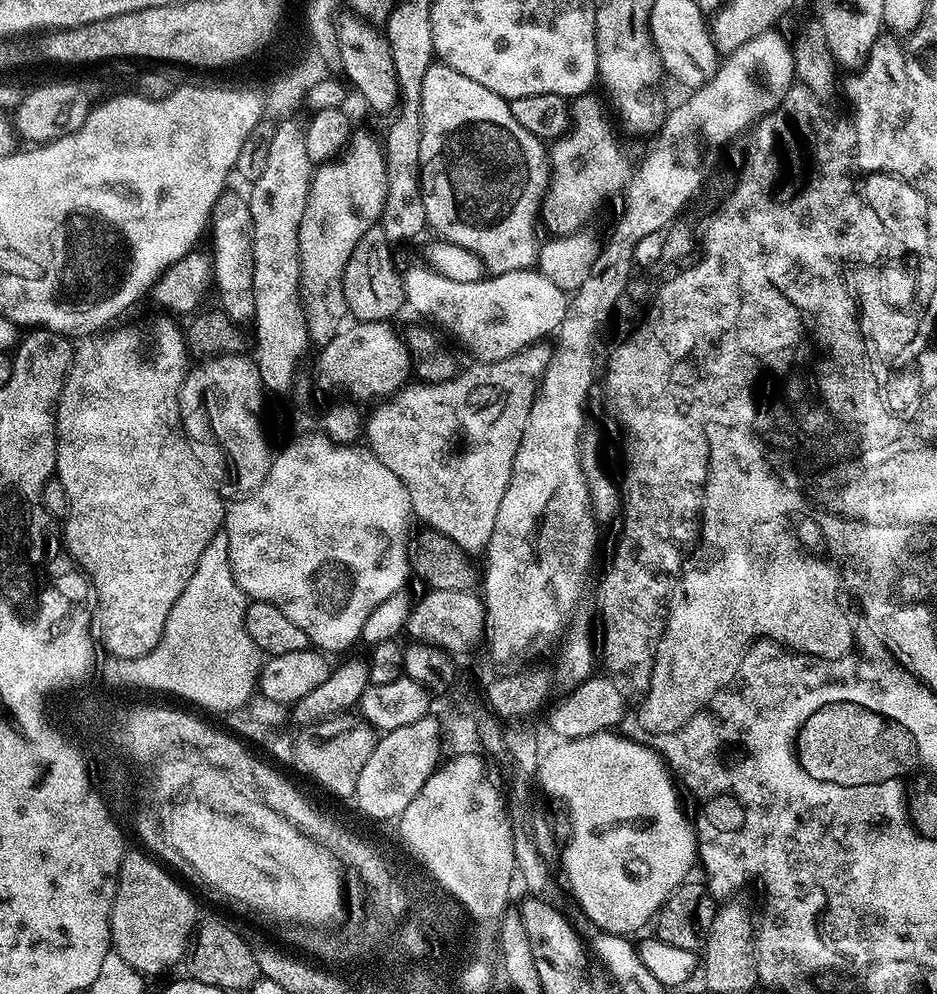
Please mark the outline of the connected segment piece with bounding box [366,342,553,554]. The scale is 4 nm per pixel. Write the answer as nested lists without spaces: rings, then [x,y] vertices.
[[[537,342],[501,361],[473,363],[473,368],[457,371],[448,380],[408,382],[387,401],[385,412],[367,417],[367,447],[398,474],[402,486],[408,491],[415,519],[420,519],[421,525],[433,528],[435,532],[446,534],[446,538],[458,542],[466,553],[483,553],[490,542],[490,534],[494,534],[498,506],[512,481],[514,454],[552,350],[551,343]]]

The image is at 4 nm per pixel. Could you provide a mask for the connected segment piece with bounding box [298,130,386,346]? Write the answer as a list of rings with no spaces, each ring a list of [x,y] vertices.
[[[353,131],[350,137],[350,143],[345,147],[344,151],[339,156],[321,163],[319,167],[313,171],[312,183],[308,185],[308,197],[306,198],[306,206],[302,214],[302,220],[298,226],[298,258],[300,259],[300,301],[304,307],[304,317],[308,323],[308,338],[313,345],[323,346],[328,343],[328,340],[334,338],[335,334],[342,325],[348,315],[348,307],[346,306],[346,294],[344,293],[344,267],[350,258],[350,254],[354,250],[354,246],[358,246],[358,242],[362,238],[362,234],[366,234],[379,221],[382,214],[382,206],[386,196],[386,168],[384,166],[384,149],[381,141],[376,140],[368,132]]]

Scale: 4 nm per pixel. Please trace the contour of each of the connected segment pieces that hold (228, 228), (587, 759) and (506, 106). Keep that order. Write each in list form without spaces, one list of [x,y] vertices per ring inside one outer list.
[[[225,191],[215,199],[210,215],[210,236],[212,232],[212,256],[210,255],[210,276],[216,279],[220,291],[222,310],[234,322],[251,321],[255,317],[254,298],[254,254],[252,253],[252,219],[247,199],[236,192]]]
[[[605,730],[595,732],[592,736],[582,736],[573,740],[560,740],[556,745],[539,757],[538,784],[546,791],[553,792],[556,796],[561,796],[568,803],[568,820],[572,823],[572,833],[568,836],[568,845],[564,848],[564,872],[568,875],[568,884],[572,887],[572,896],[575,903],[596,923],[602,930],[613,932],[620,936],[627,937],[632,932],[636,932],[644,923],[651,921],[659,912],[660,907],[666,902],[668,895],[677,886],[685,883],[689,879],[688,871],[698,860],[698,845],[696,842],[696,830],[693,821],[686,813],[680,809],[680,796],[676,793],[678,789],[677,781],[673,773],[664,762],[664,757],[654,748],[639,739],[627,740],[624,736],[619,736],[619,731]]]
[[[439,62],[432,63],[426,70],[426,78],[422,78],[420,121],[420,193],[427,227],[433,228],[439,239],[472,251],[489,273],[531,269],[537,263],[542,245],[541,238],[536,237],[536,224],[538,228],[550,175],[550,152],[545,141],[530,134],[510,114],[510,103],[503,96]]]

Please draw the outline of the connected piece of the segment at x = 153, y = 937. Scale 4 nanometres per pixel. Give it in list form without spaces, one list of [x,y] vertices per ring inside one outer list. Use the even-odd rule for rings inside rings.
[[[127,851],[120,859],[116,892],[109,912],[110,944],[128,965],[150,976],[185,955],[190,933],[195,929],[196,904],[187,890],[160,868],[153,857],[140,852]]]

